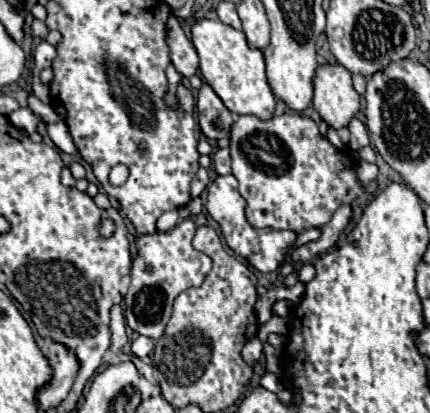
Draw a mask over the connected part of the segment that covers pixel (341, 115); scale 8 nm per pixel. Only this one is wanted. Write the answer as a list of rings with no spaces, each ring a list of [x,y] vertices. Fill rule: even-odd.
[[[341,63],[319,65],[313,87],[313,107],[331,127],[345,127],[357,115],[361,97],[351,85],[351,73]]]

